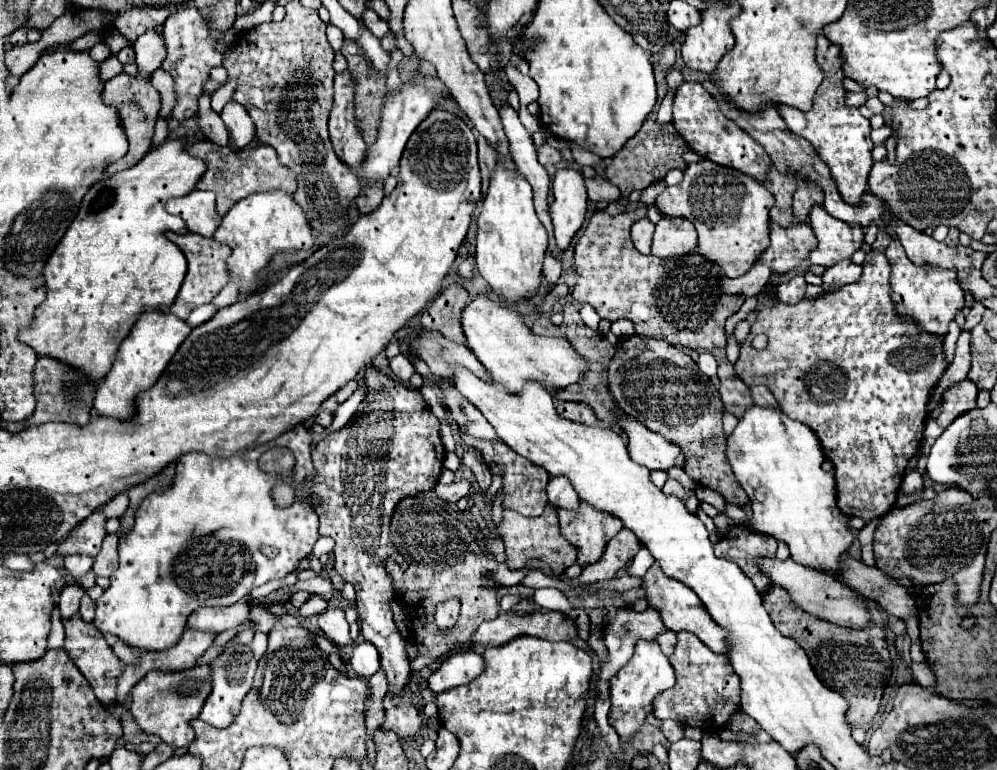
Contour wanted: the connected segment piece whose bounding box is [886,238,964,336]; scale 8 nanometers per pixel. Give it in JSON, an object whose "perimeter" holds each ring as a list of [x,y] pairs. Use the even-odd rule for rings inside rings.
{"perimeter":[[[898,238],[890,240],[890,246],[886,248],[886,258],[892,266],[892,298],[896,302],[896,310],[918,320],[928,332],[944,336],[948,332],[948,324],[956,316],[956,310],[964,306],[964,292],[960,288],[956,270],[946,270],[932,264],[914,264],[902,250]]]}

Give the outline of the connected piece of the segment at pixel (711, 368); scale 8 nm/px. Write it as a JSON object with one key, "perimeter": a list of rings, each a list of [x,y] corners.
{"perimeter":[[[700,352],[700,358],[698,358],[696,364],[698,364],[698,368],[700,368],[702,374],[706,374],[706,376],[714,376],[716,374],[716,360],[714,360],[712,354]]]}

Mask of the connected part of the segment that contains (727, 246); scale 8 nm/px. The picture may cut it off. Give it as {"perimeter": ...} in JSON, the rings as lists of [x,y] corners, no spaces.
{"perimeter":[[[700,160],[688,164],[684,180],[676,186],[668,186],[658,198],[656,206],[666,216],[688,218],[698,232],[698,248],[706,260],[716,262],[728,278],[744,274],[752,262],[766,250],[768,238],[768,210],[774,204],[774,196],[766,186],[740,170],[714,164],[712,160]]]}

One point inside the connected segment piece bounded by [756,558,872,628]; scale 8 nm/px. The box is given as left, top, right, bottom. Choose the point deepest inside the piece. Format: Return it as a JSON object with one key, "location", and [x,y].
{"location":[819,593]}

